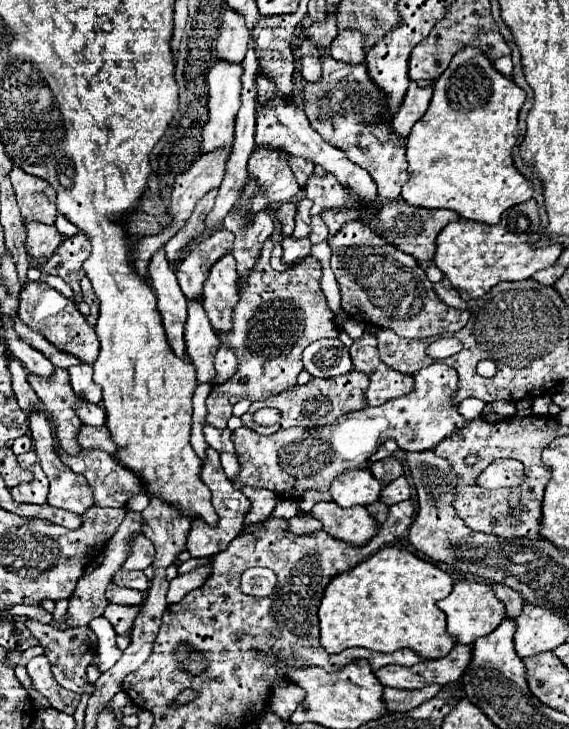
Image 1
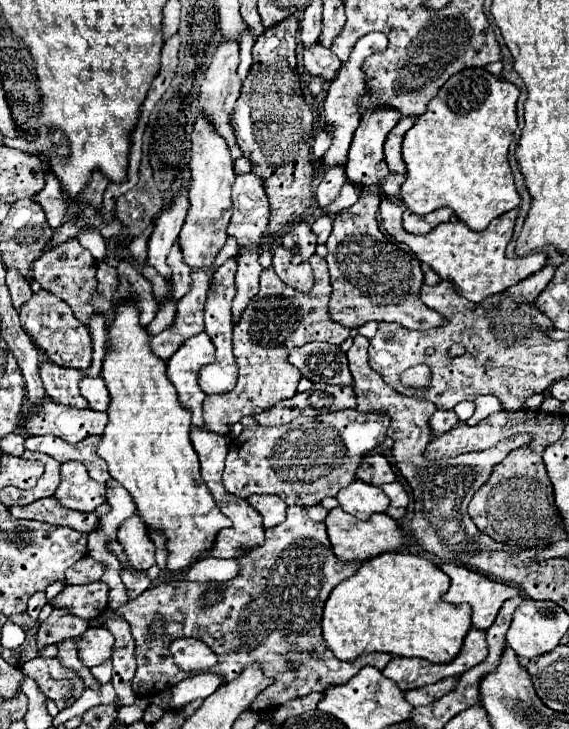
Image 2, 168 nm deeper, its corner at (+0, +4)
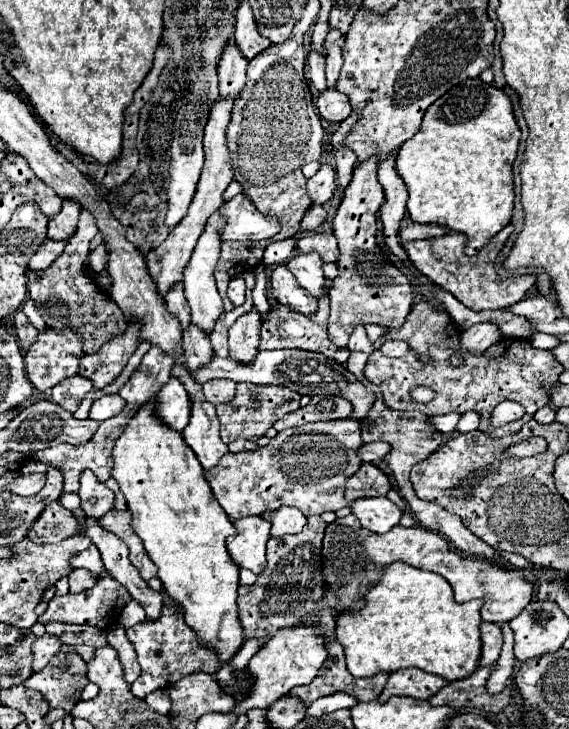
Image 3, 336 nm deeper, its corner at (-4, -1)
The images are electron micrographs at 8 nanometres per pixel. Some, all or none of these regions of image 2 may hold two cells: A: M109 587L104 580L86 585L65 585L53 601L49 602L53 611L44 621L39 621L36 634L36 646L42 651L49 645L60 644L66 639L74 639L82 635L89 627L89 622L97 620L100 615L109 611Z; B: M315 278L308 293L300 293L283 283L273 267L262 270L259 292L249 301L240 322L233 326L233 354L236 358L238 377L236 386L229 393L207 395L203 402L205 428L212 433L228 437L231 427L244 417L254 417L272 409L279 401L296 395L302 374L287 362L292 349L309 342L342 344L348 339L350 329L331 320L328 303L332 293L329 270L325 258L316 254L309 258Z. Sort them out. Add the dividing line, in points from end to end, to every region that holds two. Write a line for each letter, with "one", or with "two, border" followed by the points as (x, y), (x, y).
A: two, border (53, 608), (64, 608), (88, 622)
B: one

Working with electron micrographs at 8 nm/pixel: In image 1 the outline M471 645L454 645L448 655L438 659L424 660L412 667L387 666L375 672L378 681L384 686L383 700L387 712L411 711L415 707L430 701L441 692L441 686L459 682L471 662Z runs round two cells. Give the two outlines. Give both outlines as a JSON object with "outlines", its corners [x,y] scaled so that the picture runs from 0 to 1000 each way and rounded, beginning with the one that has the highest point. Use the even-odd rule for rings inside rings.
{"outlines":[[[[798,885],[787,898],[745,905],[724,915],[680,914],[659,922],[671,941],[729,947],[754,940],[782,941],[807,936],[828,908],[828,885]]],[[[754,940],[754,942],[729,947],[692,945],[675,941],[677,973],[680,977],[722,975],[722,973],[743,967],[745,963],[756,962],[770,949],[775,949],[775,941],[770,940]]]]}

